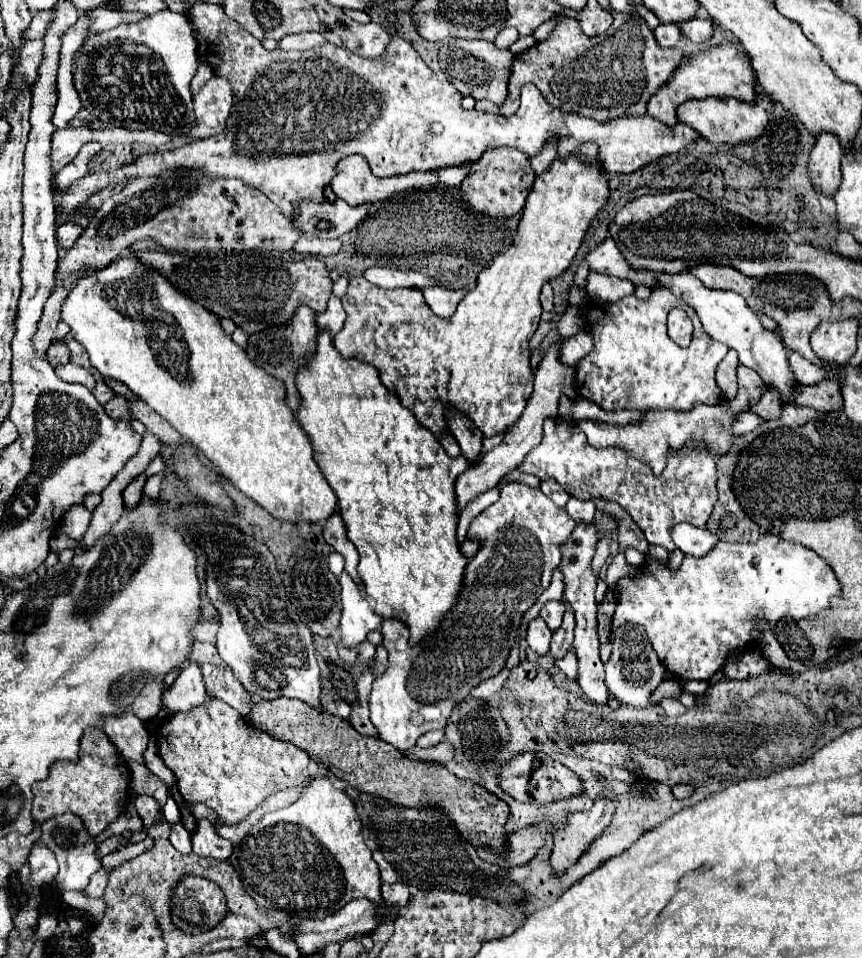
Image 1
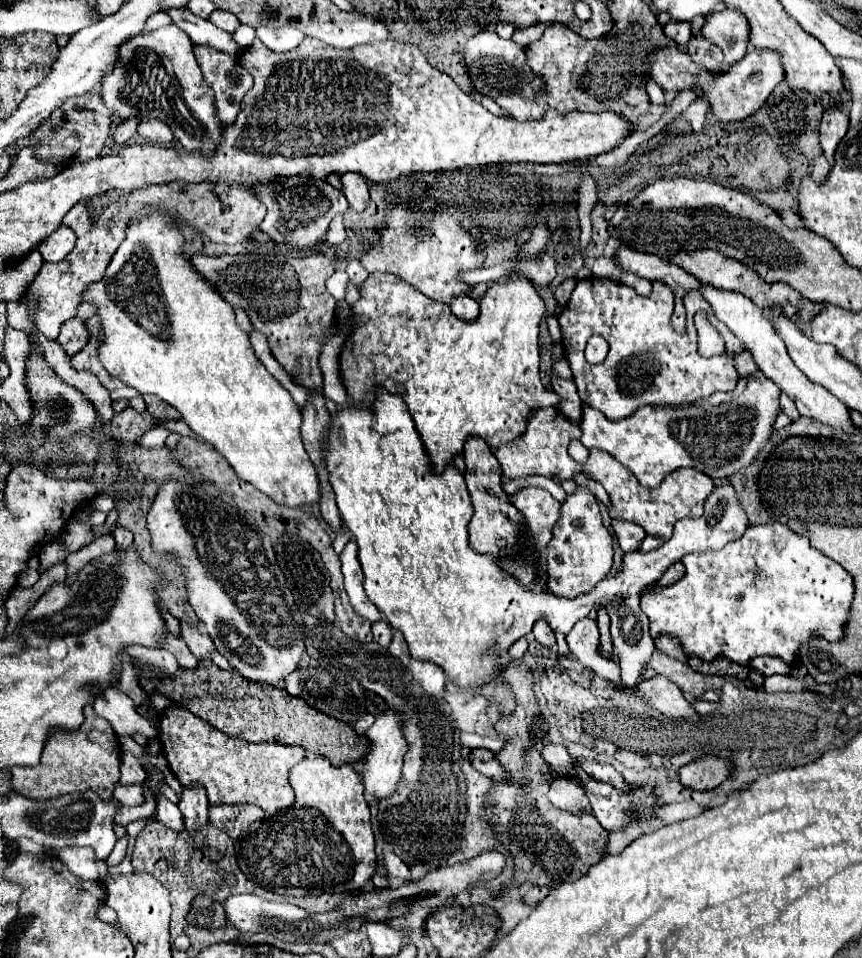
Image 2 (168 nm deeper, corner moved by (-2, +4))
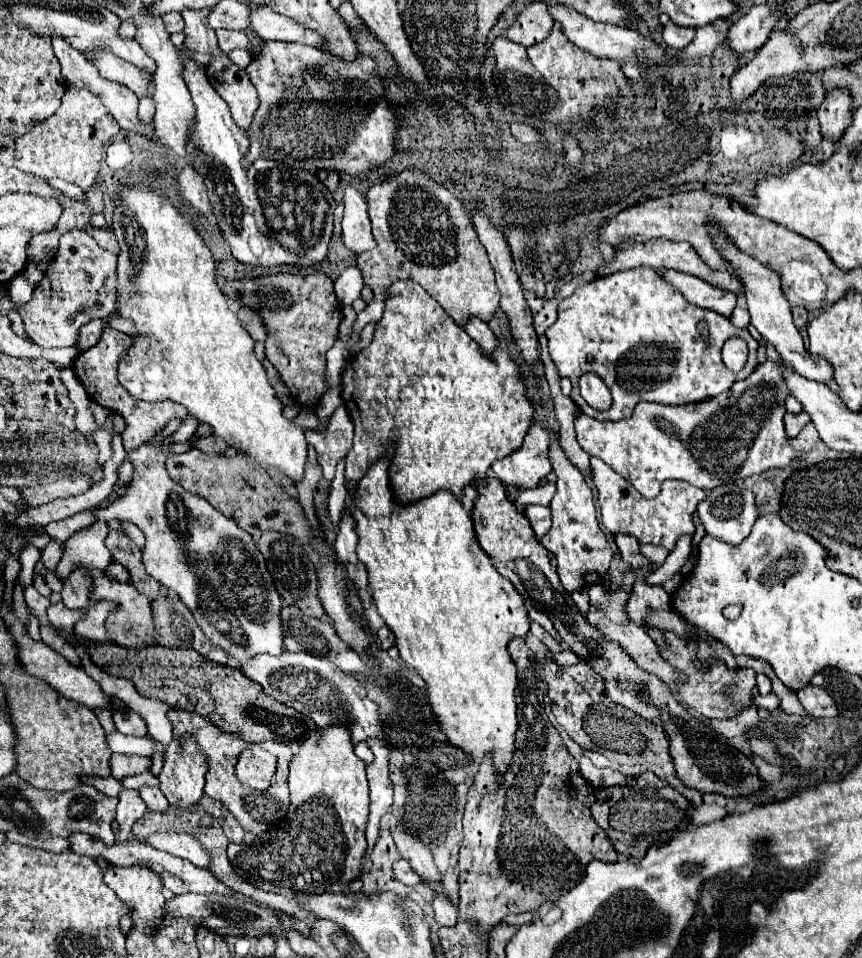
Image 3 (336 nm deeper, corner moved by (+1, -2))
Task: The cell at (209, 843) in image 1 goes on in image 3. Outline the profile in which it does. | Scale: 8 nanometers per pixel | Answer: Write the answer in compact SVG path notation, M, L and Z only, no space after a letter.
M173 739L167 745L159 781L159 789L173 807L193 809L199 803L205 785L205 757L191 739Z

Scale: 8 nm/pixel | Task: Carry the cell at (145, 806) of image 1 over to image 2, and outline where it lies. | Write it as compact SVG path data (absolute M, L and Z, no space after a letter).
M116 783L116 789L112 793L122 805L142 805L144 797L142 797L142 785L122 785Z

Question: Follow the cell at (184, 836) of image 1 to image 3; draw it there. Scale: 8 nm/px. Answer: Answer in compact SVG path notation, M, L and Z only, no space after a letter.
M141 787L139 789L139 795L141 799L147 803L147 807L151 811L157 811L157 813L165 813L169 809L169 801L161 795L159 787Z

